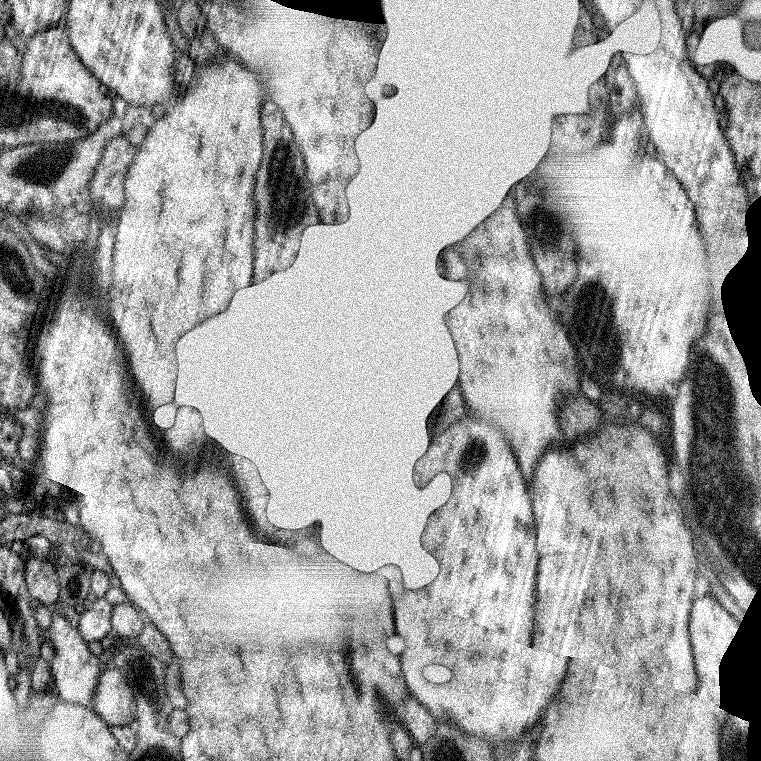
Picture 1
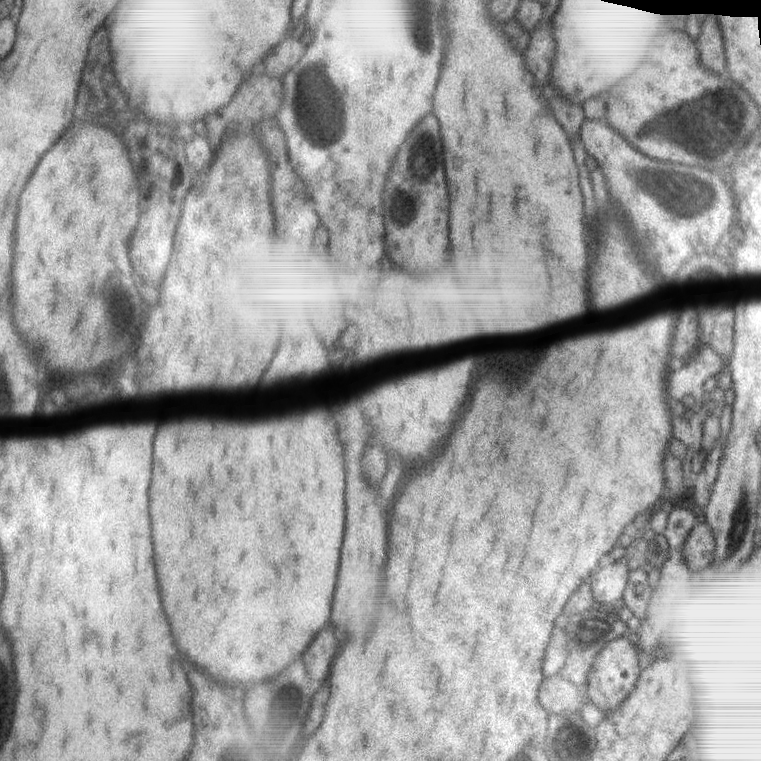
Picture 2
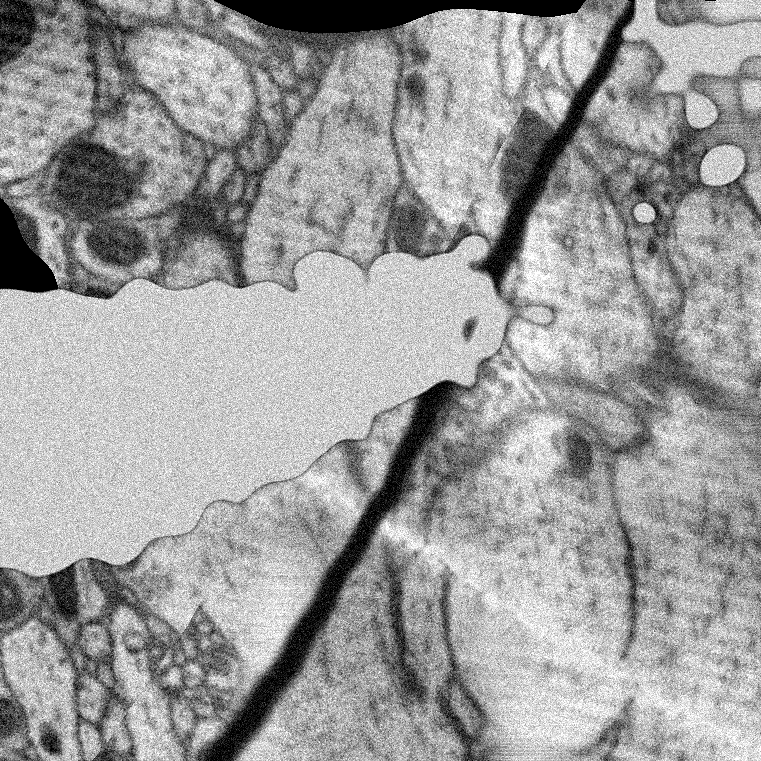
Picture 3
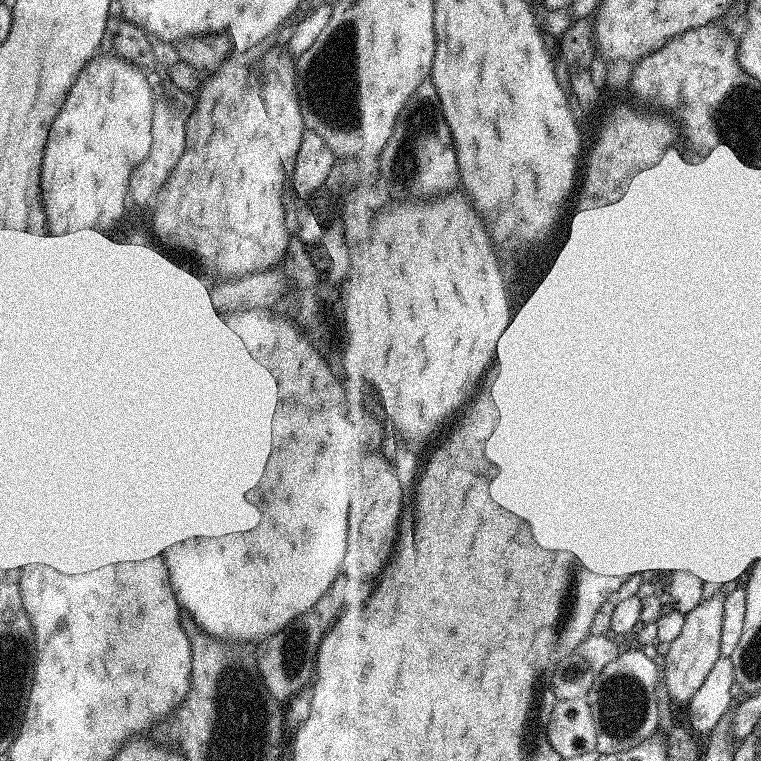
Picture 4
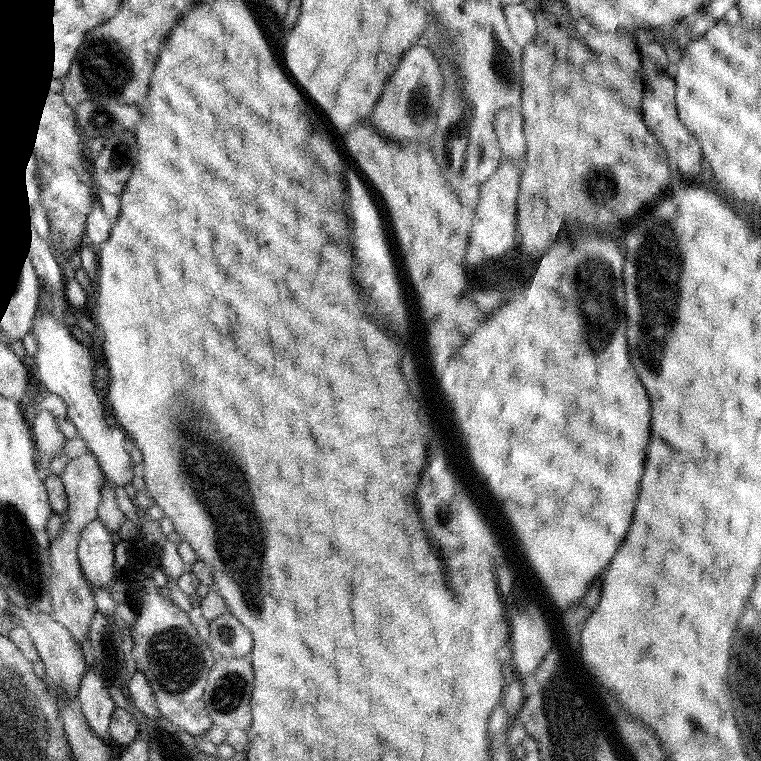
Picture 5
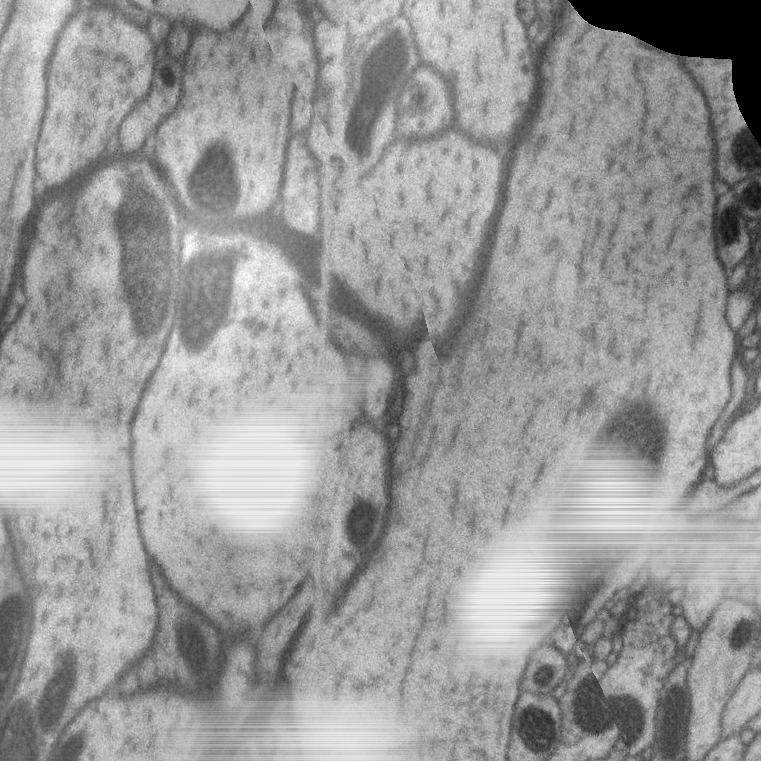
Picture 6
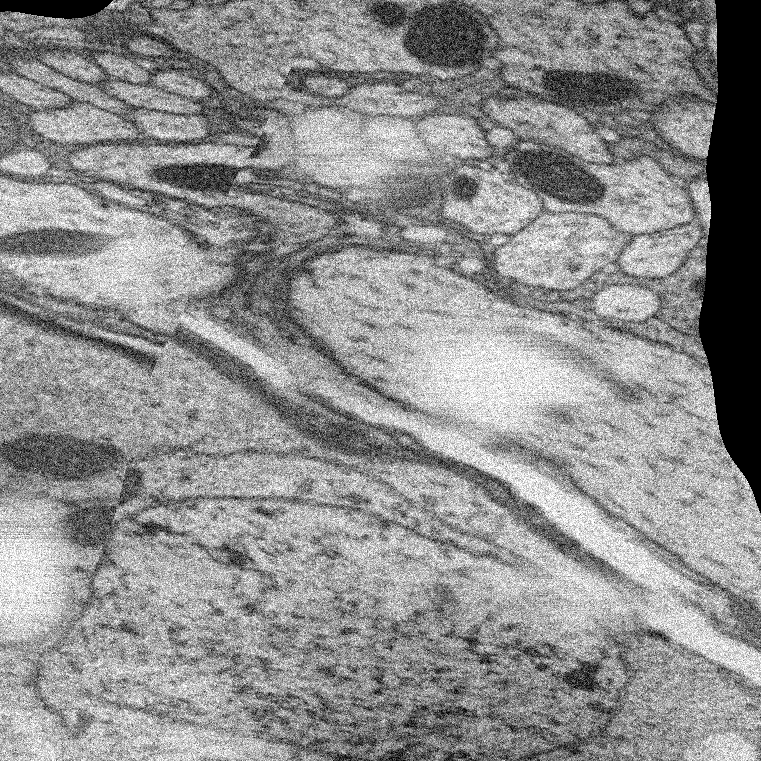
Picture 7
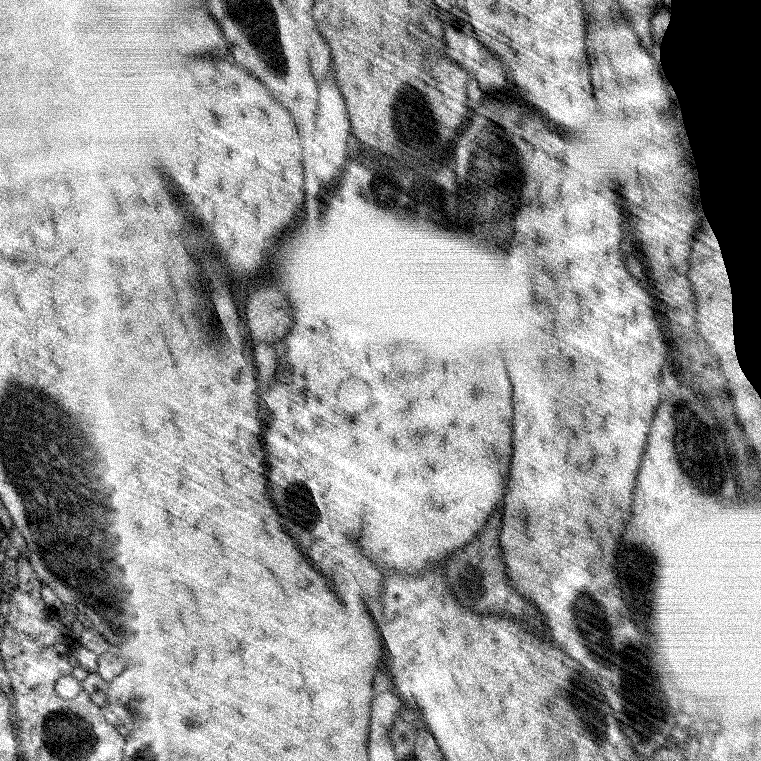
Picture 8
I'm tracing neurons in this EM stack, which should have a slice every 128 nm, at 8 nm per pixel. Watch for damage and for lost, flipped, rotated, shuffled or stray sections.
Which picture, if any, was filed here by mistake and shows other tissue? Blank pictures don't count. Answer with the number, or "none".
7

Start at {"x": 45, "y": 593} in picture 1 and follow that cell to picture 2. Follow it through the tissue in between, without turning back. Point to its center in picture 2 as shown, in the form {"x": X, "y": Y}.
{"x": 698, "y": 551}

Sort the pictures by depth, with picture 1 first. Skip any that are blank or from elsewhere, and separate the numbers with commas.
1, 2, 3, 4, 5, 6, 8

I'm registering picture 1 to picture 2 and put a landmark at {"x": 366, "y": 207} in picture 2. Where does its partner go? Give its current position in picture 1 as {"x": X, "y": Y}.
{"x": 339, "y": 193}

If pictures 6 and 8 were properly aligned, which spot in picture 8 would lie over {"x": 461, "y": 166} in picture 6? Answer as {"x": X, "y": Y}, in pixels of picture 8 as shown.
{"x": 185, "y": 123}

